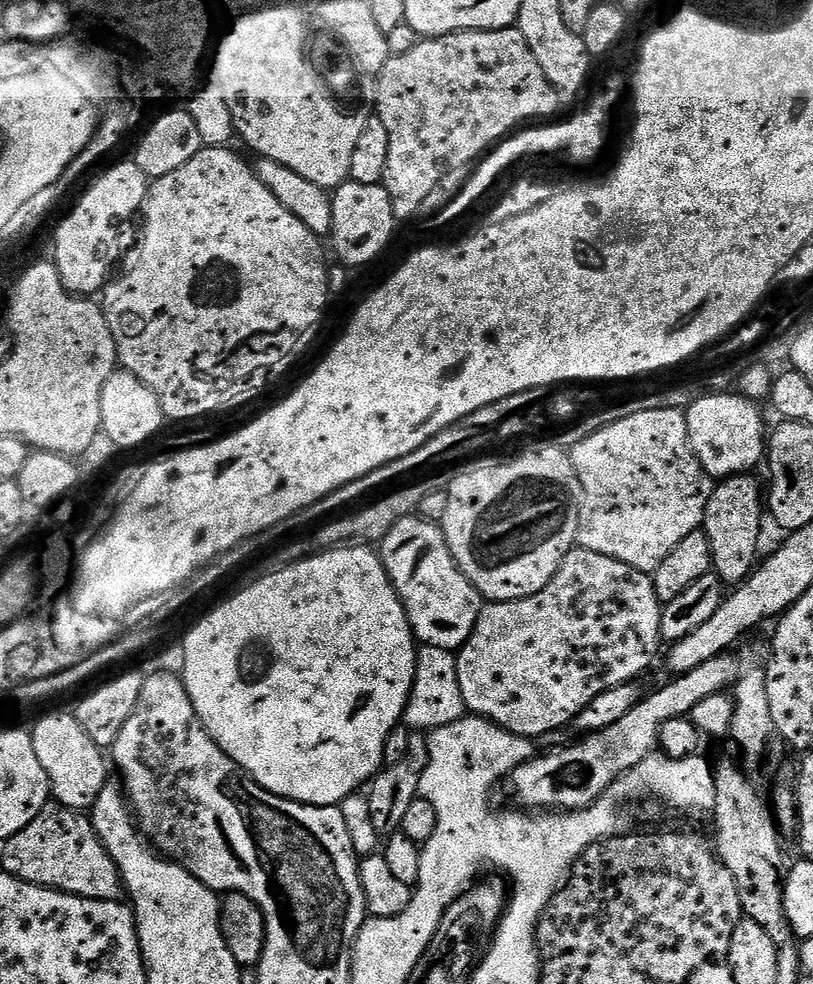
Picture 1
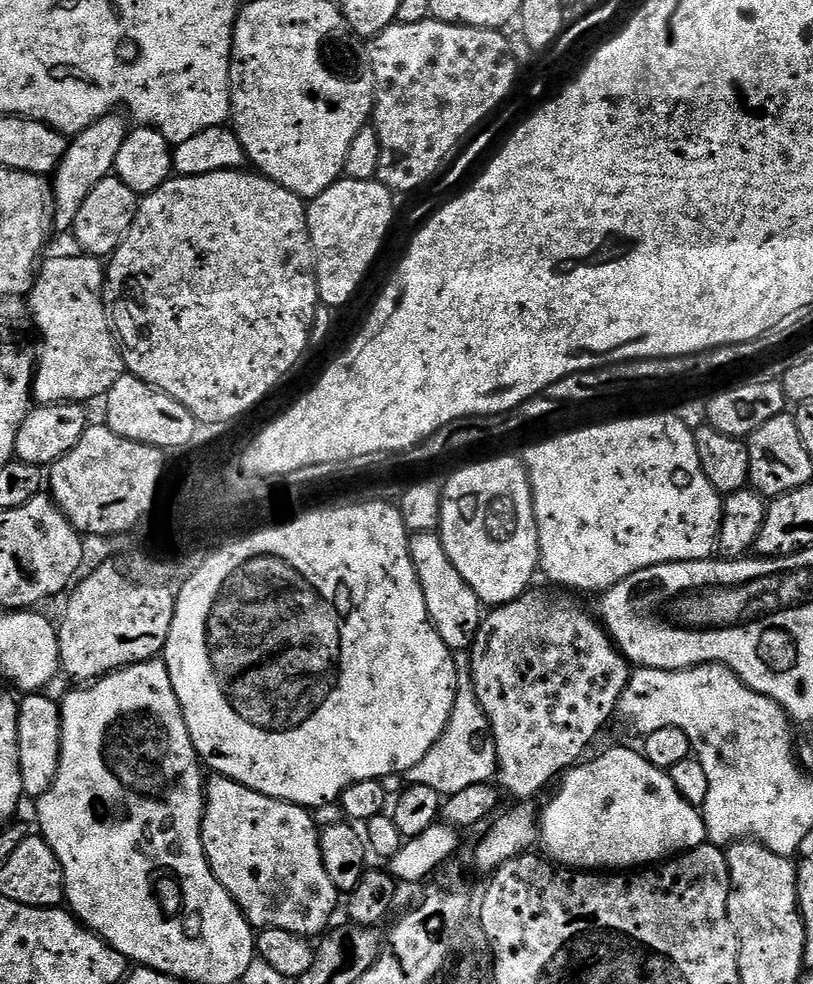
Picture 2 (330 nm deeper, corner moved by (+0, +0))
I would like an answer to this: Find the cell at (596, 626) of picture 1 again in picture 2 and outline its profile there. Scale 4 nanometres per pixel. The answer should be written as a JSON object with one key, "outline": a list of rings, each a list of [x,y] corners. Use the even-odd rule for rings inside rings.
{"outline":[[[529,591],[509,604],[501,604],[493,607],[492,612],[483,617],[480,621],[480,629],[476,635],[470,649],[472,658],[472,681],[474,690],[478,694],[478,702],[486,714],[486,718],[492,727],[492,741],[496,744],[496,763],[498,765],[498,780],[502,785],[503,791],[509,792],[515,799],[520,802],[527,801],[529,798],[536,798],[540,791],[551,782],[552,779],[559,777],[561,774],[569,771],[573,766],[581,763],[584,751],[588,748],[588,743],[599,734],[604,728],[604,723],[608,720],[608,700],[618,702],[628,685],[630,675],[630,665],[620,649],[617,648],[612,637],[608,634],[608,629],[595,615],[592,616],[576,600],[571,600],[571,595],[560,594],[564,596],[547,596],[544,592]]]}

